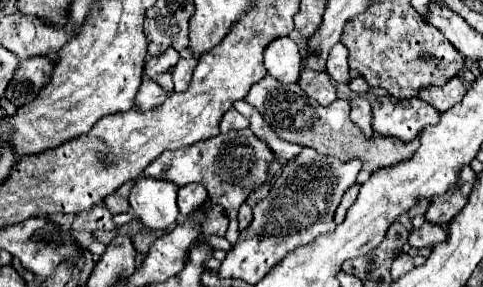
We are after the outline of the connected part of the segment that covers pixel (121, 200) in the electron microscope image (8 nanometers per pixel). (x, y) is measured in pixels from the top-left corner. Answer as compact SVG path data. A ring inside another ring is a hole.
M129 181L121 189L117 189L115 193L111 193L111 195L107 195L103 199L103 203L107 205L107 209L111 209L111 213L125 213L125 211L129 211L129 191L133 189L135 183L137 181Z

